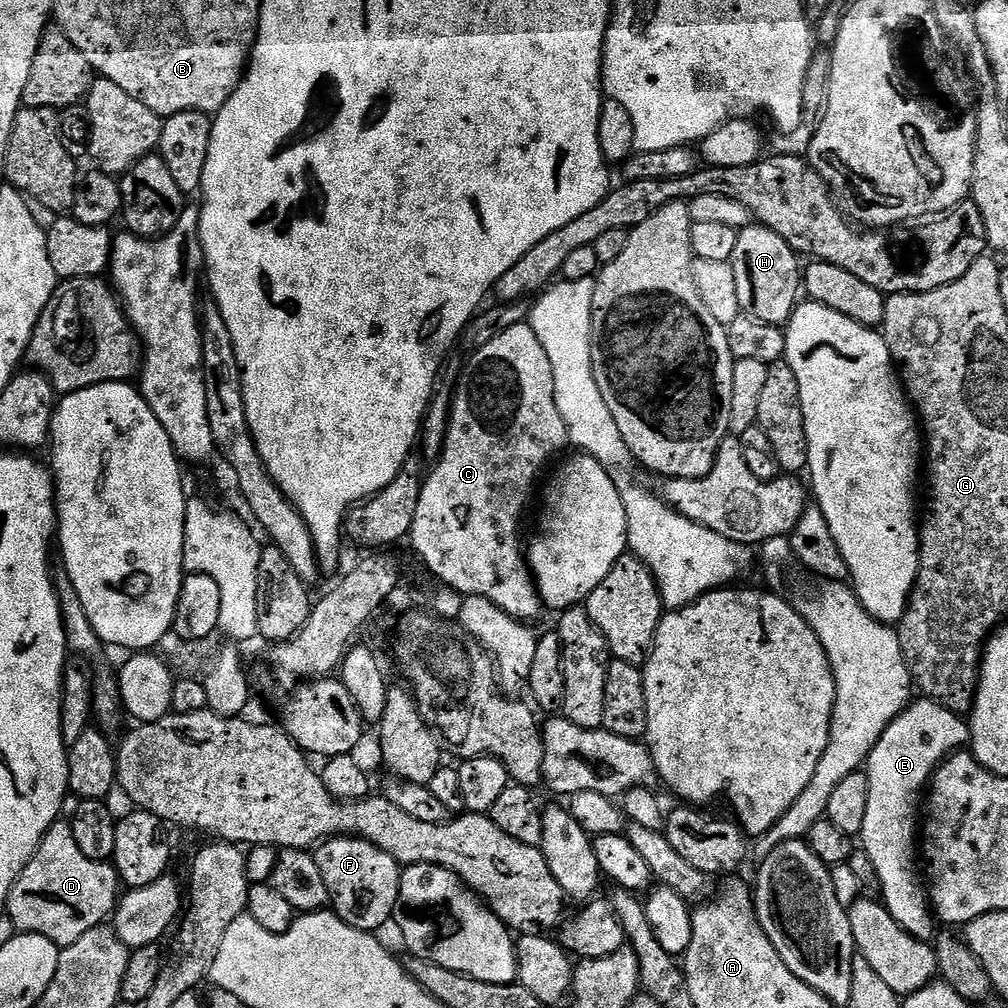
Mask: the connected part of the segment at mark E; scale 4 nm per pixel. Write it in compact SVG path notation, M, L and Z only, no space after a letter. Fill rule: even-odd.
M920 698L908 705L890 726L878 738L874 750L868 756L866 771L870 782L870 799L866 805L866 818L862 821L862 830L858 840L862 849L869 855L874 871L881 883L882 903L892 915L894 922L902 926L911 936L931 941L934 936L934 913L930 907L930 897L922 883L922 876L916 873L918 864L918 816L916 811L922 808L922 793L929 787L936 767L951 753L963 749L970 740L970 724L963 715L946 710L941 704L930 699Z

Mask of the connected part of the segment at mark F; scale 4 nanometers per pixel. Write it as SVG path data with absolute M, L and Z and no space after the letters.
M351 836L324 841L314 852L318 870L326 881L331 911L363 932L379 933L384 923L391 921L400 901L401 864L386 850L378 850L370 842Z

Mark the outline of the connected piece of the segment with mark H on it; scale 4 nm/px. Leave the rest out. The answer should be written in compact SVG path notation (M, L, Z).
M753 222L747 228L739 229L738 243L734 245L734 254L730 263L734 270L734 278L738 281L738 302L741 313L758 318L761 324L787 325L802 296L802 260L798 253L781 236L774 234L774 230L765 228L759 222Z

